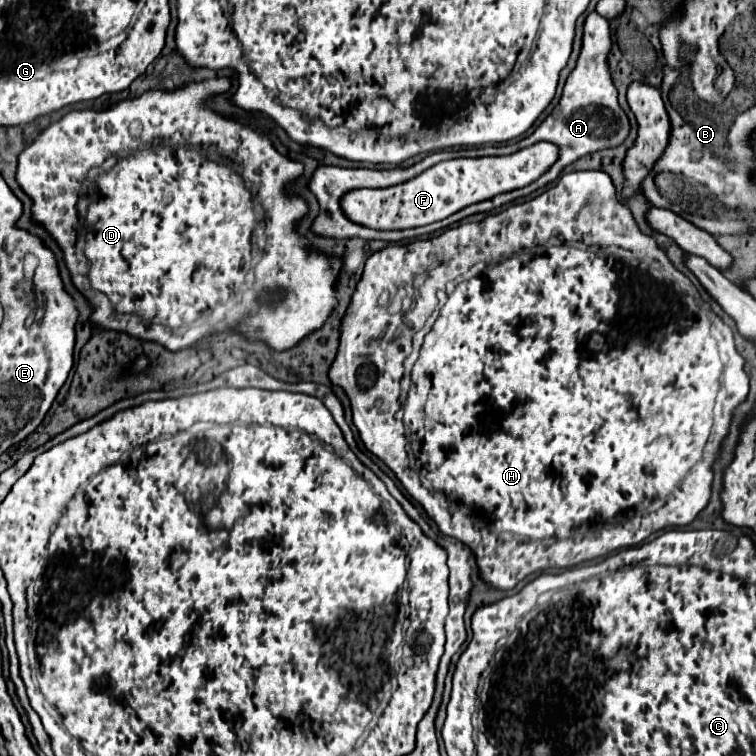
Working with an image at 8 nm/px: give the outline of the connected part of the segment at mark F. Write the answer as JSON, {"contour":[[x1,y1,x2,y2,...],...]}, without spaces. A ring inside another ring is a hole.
{"contour":[[547,141,535,143,527,149,505,157,479,157,479,159,449,159,433,165,411,181,385,189,355,189,341,197,341,209,353,223,391,231,411,229,441,221,459,209,485,201,499,193,507,193,537,181,557,161,559,147]]}

